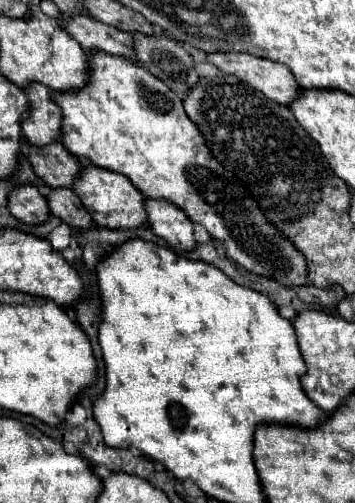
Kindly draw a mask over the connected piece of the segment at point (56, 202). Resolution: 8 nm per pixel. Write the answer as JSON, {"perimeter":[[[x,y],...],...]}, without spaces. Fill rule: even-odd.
{"perimeter":[[[58,187],[58,189],[50,189],[46,195],[46,203],[48,209],[54,217],[58,217],[60,221],[68,223],[70,227],[90,227],[92,225],[92,217],[88,221],[88,213],[86,209],[82,209],[82,203],[78,201],[78,197],[74,197],[74,191],[68,187]]]}

